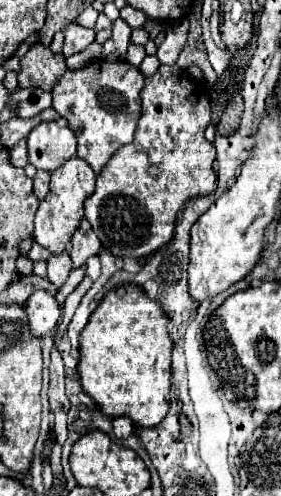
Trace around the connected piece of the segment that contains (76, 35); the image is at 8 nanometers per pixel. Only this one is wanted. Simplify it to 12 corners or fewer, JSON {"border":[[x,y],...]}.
{"border":[[67,24],[63,54],[85,50],[95,38],[91,28]]}

